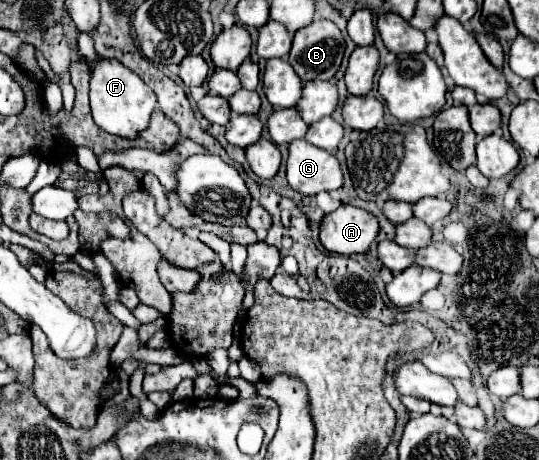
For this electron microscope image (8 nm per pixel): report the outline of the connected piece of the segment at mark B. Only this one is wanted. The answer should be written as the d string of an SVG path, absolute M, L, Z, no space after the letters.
M316 18L310 26L298 30L294 34L294 42L292 42L292 50L290 50L290 56L288 56L288 62L292 64L292 68L296 70L296 74L300 76L302 82L308 82L308 80L330 80L340 64L342 64L342 58L344 58L344 48L346 48L346 42L342 38L342 32L338 30L338 26L330 20L320 20Z

